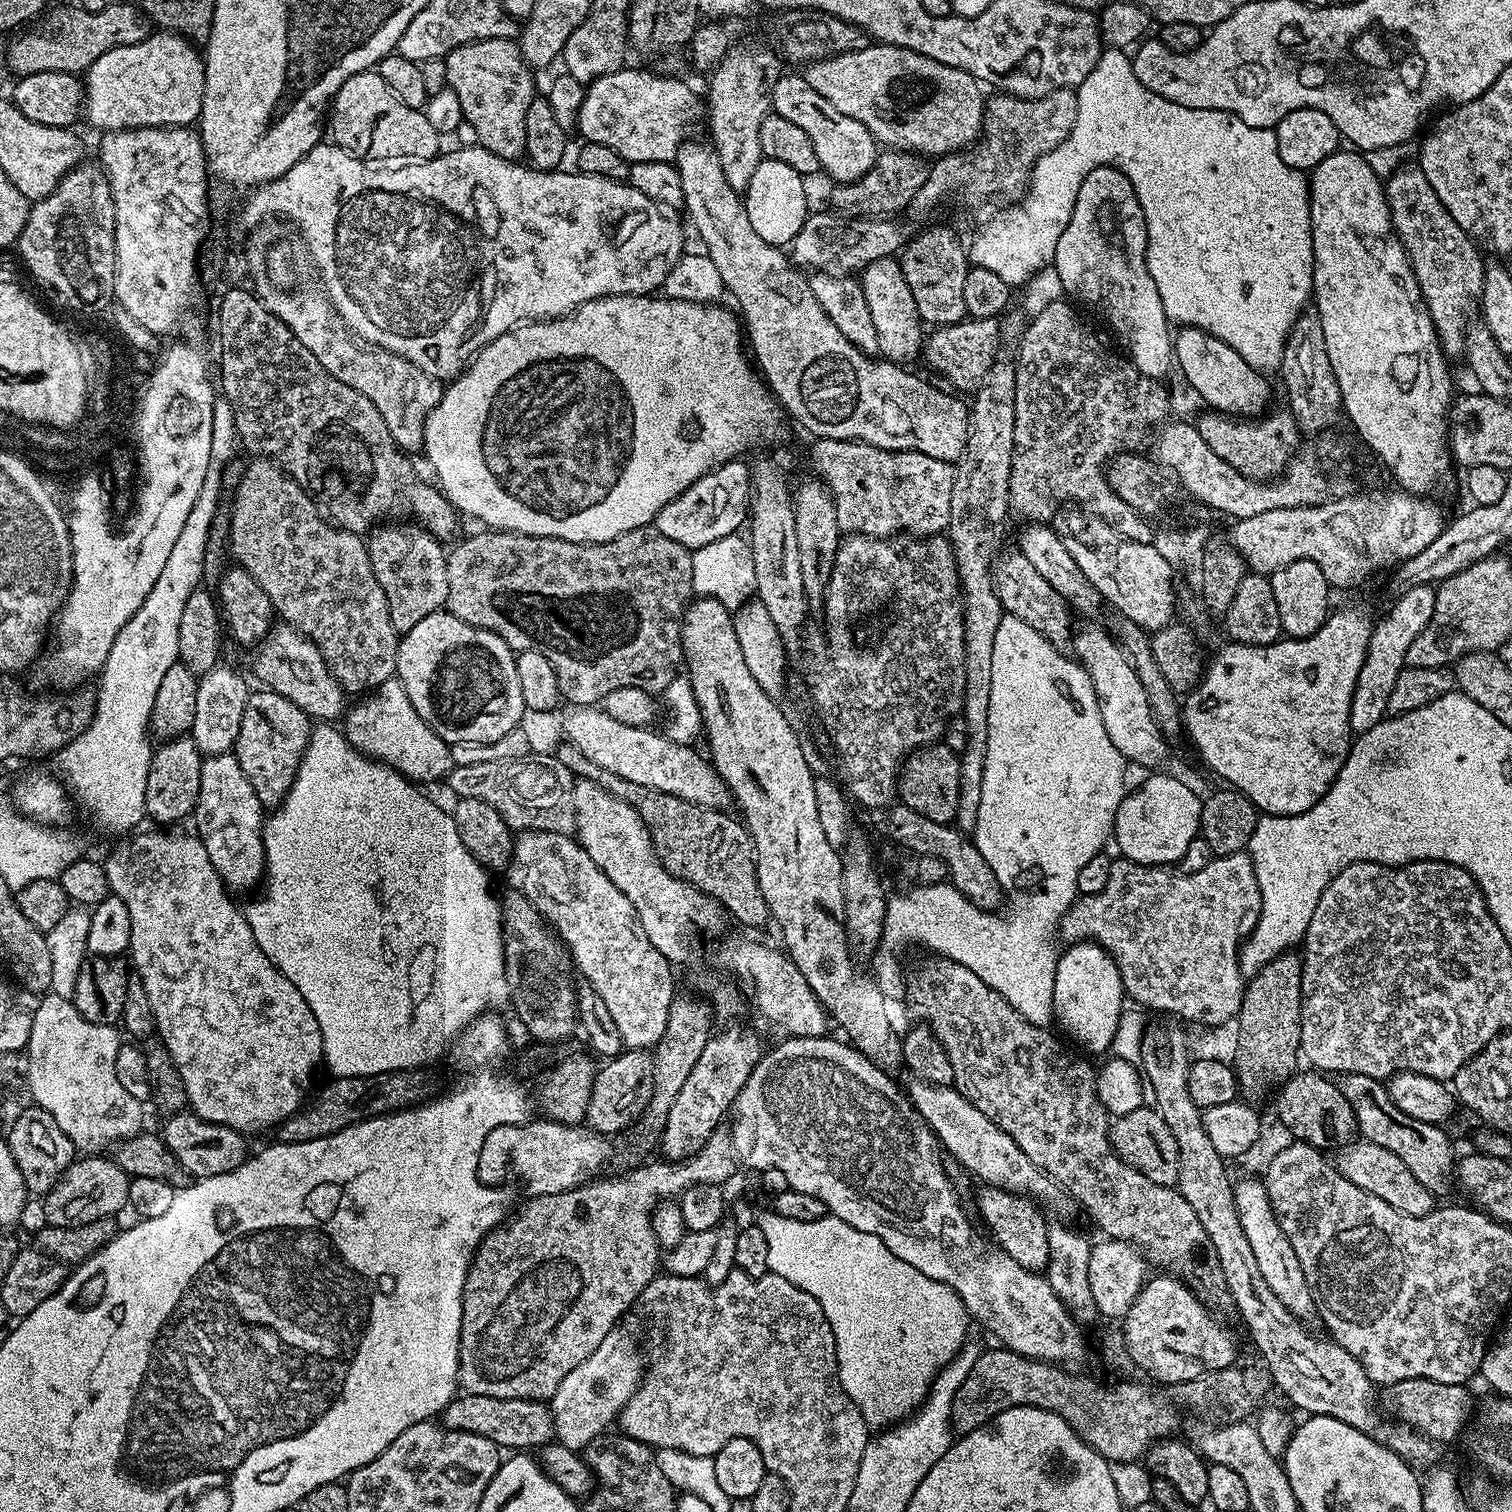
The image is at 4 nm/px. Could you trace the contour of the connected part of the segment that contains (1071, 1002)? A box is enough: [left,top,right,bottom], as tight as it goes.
[1052,942,1126,1053]

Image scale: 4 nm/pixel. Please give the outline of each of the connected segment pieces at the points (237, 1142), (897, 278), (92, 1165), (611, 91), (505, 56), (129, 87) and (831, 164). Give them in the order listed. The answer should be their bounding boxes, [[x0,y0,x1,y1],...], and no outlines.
[[162,1111,250,1180],[859,256,926,365],[43,1155,130,1227],[578,66,702,164],[443,38,538,161],[82,30,204,134],[772,75,878,185]]

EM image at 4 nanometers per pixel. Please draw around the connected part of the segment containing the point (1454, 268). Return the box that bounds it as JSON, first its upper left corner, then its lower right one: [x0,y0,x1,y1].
[1386,166,1486,358]

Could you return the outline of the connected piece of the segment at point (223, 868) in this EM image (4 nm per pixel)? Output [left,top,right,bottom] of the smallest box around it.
[194,754,266,893]

